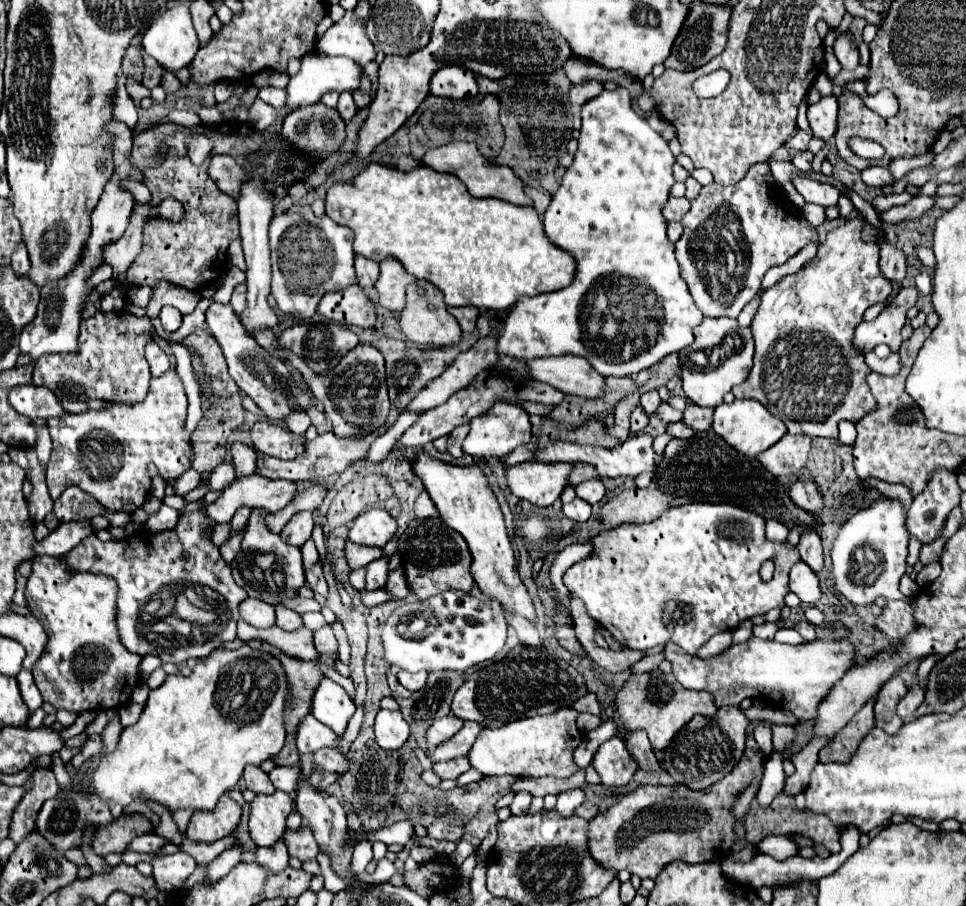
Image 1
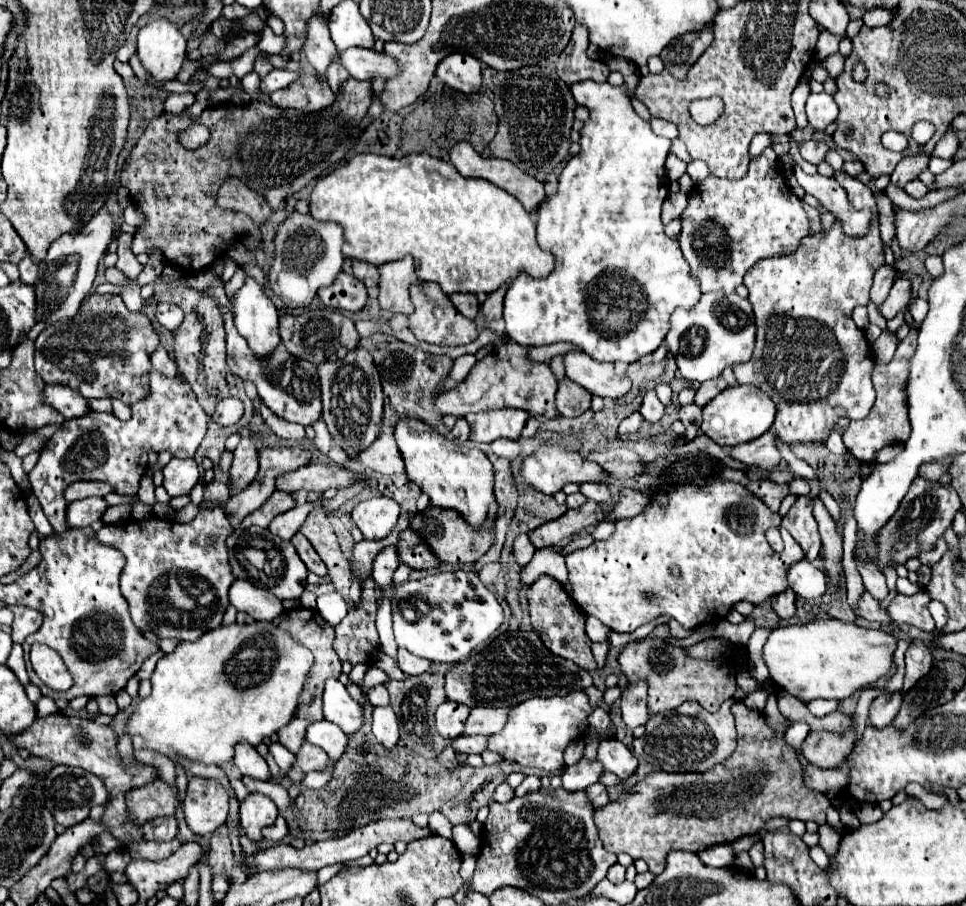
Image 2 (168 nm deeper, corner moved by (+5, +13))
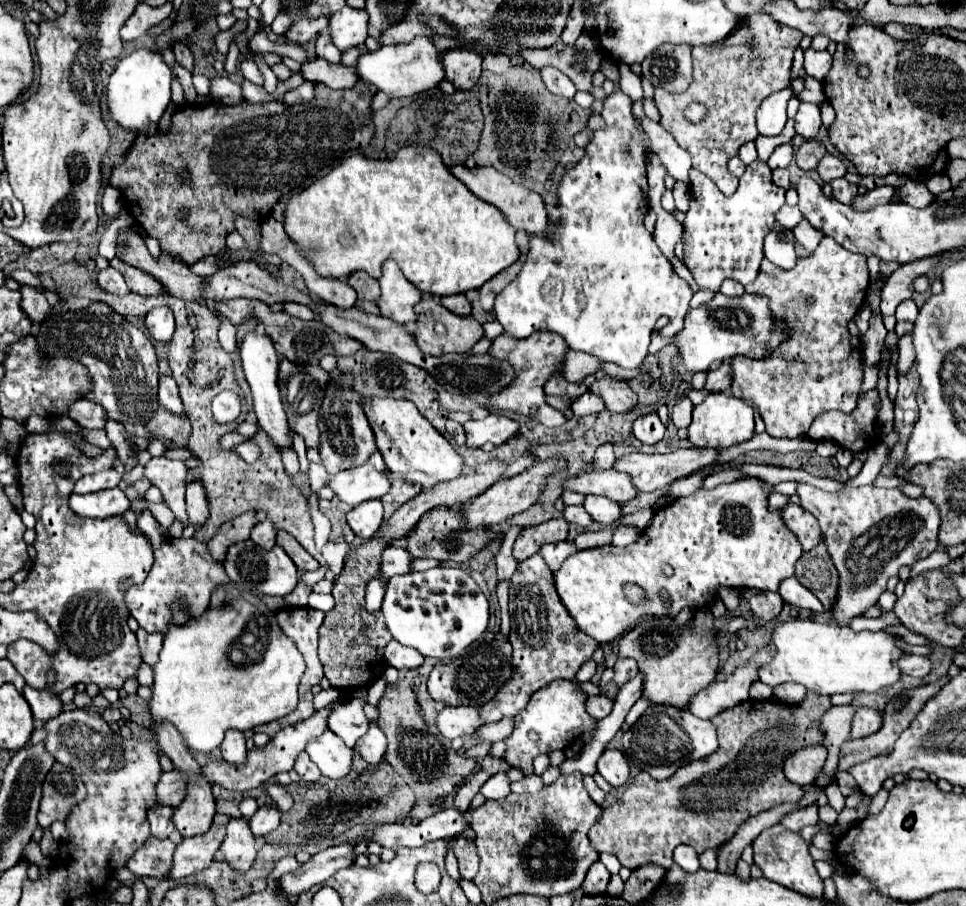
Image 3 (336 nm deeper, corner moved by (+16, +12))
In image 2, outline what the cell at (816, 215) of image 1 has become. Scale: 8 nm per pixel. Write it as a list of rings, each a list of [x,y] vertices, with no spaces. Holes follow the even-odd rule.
[[[803,201],[803,209],[805,209],[805,213],[807,213],[809,221],[811,221],[811,231],[813,231],[813,233],[819,233],[819,231],[821,231],[821,213],[819,213],[815,207],[807,205],[805,201]]]

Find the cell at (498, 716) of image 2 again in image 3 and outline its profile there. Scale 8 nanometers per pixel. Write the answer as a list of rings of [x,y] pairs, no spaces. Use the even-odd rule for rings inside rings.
[[[540,554],[520,562],[510,578],[510,616],[512,630],[508,640],[512,644],[512,680],[508,680],[508,684],[504,684],[504,688],[480,708],[484,722],[498,722],[504,716],[516,716],[516,712],[528,704],[530,696],[554,678],[574,680],[578,668],[592,658],[598,648],[596,640],[576,628],[554,588],[552,572]]]

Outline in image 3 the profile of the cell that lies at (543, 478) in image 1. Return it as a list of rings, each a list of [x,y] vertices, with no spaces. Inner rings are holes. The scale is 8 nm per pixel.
[[[602,470],[602,472],[582,472],[578,476],[572,476],[564,480],[564,488],[580,494],[596,494],[596,496],[606,496],[614,502],[630,502],[636,498],[638,488],[634,488],[632,480],[628,474],[618,472],[618,470]]]

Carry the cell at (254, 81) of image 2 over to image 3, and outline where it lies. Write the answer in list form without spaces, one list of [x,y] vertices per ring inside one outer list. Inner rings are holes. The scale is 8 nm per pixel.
[[[244,60],[244,62],[240,64],[240,70],[242,70],[244,78],[246,78],[246,80],[250,80],[252,84],[258,84],[258,86],[262,86],[262,84],[264,84],[264,78],[262,78],[262,74],[260,74],[260,70],[258,70],[258,66],[256,66],[254,62]]]

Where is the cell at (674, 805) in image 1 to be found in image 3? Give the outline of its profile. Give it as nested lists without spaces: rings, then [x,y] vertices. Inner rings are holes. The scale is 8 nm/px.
[[[806,692],[802,704],[790,706],[780,700],[746,700],[728,708],[710,722],[718,732],[718,752],[706,756],[704,760],[692,760],[676,770],[674,776],[666,780],[656,780],[648,772],[640,772],[626,788],[620,802],[604,808],[598,824],[590,828],[590,842],[598,852],[608,852],[618,858],[618,862],[630,870],[644,864],[656,864],[668,869],[673,864],[673,851],[680,844],[692,846],[698,854],[710,848],[722,846],[738,830],[742,822],[750,816],[770,810],[784,802],[798,802],[802,798],[802,788],[784,778],[782,764],[792,752],[806,748],[808,744],[822,744],[820,720],[824,712],[832,706],[830,696],[820,696],[816,692]]]

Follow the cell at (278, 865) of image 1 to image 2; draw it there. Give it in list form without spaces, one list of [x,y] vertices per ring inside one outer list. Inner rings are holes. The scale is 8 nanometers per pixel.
[[[281,815],[277,817],[277,821],[275,821],[271,827],[263,829],[263,837],[265,837],[267,841],[273,841],[273,843],[279,843],[287,833],[289,833],[287,821],[285,821]]]

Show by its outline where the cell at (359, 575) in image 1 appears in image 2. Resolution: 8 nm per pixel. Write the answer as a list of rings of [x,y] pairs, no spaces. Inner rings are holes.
[[[371,497],[353,507],[353,521],[365,539],[383,539],[399,519],[401,507],[389,497]]]

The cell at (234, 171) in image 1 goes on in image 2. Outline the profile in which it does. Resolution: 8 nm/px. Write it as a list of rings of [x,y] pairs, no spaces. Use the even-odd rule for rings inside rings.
[[[227,177],[217,191],[217,205],[249,215],[257,225],[271,217],[271,207],[257,191],[249,189],[241,179]]]

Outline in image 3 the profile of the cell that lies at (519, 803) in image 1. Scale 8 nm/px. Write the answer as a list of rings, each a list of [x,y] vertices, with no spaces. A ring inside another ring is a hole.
[[[532,774],[532,776],[524,776],[522,780],[518,780],[518,782],[512,782],[512,792],[516,792],[516,794],[534,794],[534,792],[538,792],[538,790],[542,790],[542,778],[538,776],[538,774]]]

